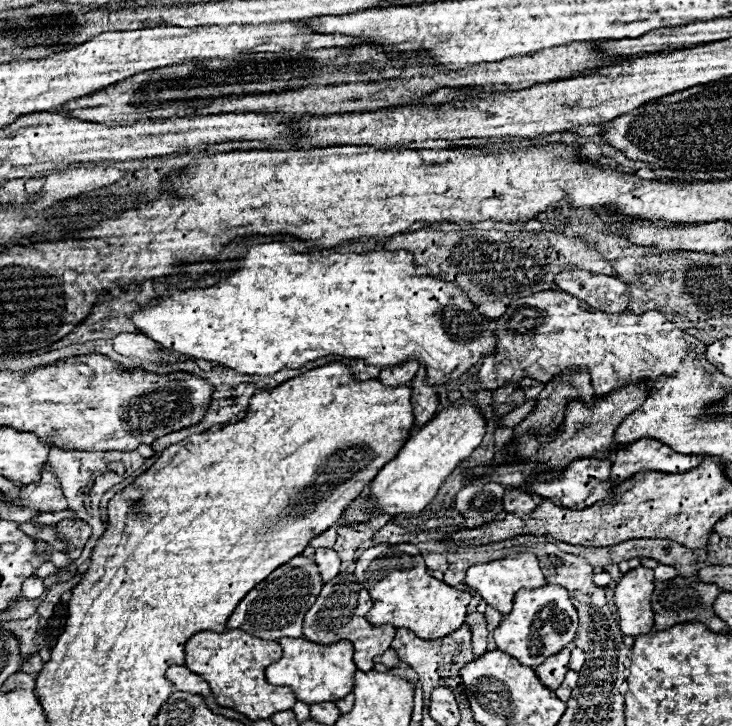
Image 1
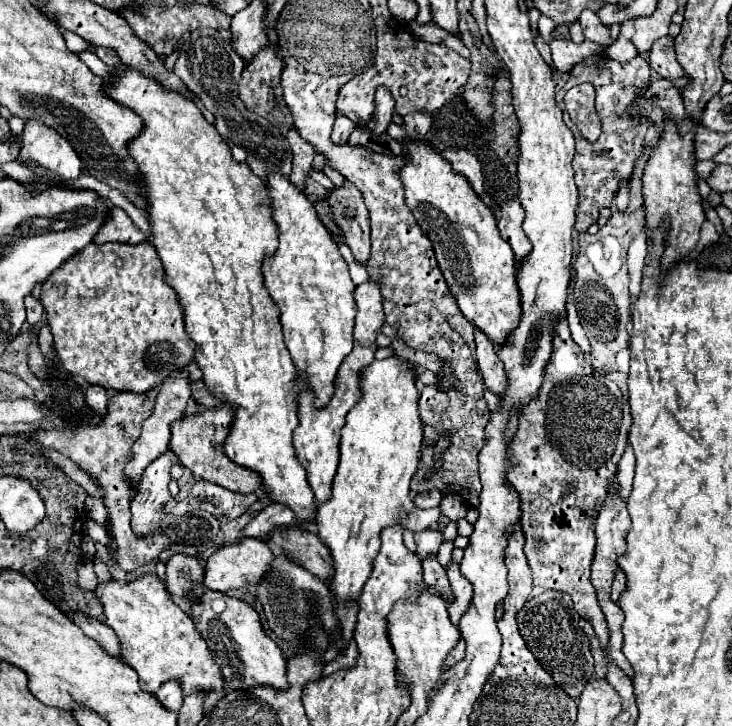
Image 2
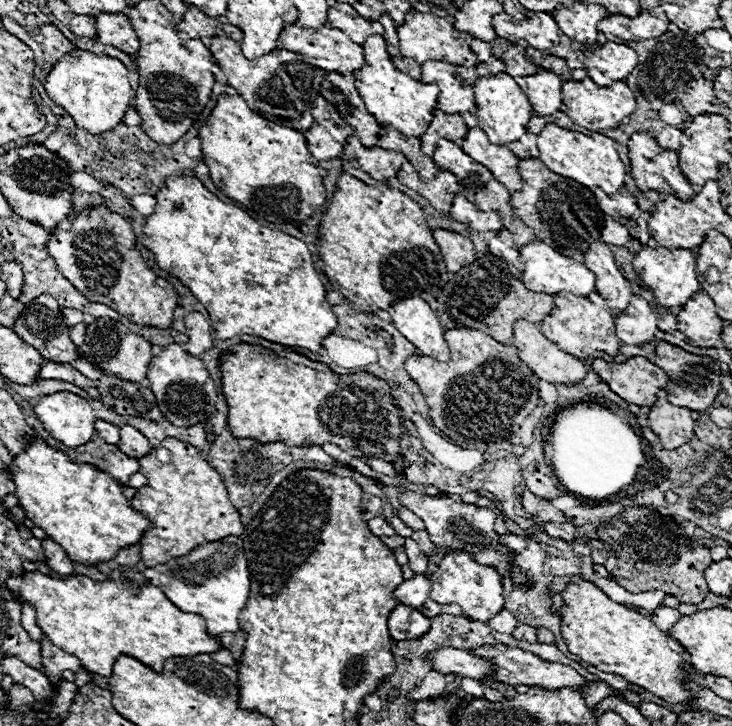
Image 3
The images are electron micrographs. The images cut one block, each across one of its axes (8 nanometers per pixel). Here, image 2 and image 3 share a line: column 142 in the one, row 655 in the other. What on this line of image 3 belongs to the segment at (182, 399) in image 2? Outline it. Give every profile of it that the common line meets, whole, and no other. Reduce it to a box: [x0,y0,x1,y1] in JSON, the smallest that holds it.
[424,648,492,680]

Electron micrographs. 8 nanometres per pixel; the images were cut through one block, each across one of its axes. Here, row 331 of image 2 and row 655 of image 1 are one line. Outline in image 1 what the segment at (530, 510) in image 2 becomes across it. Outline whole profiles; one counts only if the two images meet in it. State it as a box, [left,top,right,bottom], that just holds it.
[536,648,570,690]

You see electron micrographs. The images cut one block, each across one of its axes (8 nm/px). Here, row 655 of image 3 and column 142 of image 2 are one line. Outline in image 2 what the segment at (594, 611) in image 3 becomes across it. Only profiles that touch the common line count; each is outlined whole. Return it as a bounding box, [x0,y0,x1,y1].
[94,572,224,710]

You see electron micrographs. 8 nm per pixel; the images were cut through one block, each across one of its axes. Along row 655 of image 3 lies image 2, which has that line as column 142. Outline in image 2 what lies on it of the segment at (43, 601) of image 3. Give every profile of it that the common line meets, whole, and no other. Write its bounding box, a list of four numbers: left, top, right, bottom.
[102,66,314,522]

